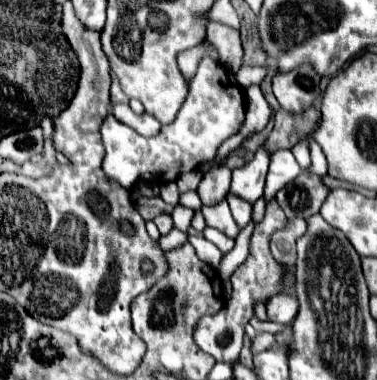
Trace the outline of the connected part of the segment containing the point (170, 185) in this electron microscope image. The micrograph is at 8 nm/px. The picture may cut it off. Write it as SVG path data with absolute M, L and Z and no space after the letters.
M165 182L165 184L161 184L161 198L163 198L163 202L175 206L177 200L179 200L177 184L175 184L175 182Z

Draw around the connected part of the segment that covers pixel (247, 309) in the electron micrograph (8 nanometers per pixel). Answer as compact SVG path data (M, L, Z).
M273 198L271 202L267 202L265 218L255 226L253 234L251 234L251 248L249 248L247 260L231 274L231 284L233 284L231 298L225 302L225 306L217 314L201 316L201 320L195 326L195 332L193 332L195 344L201 350L205 350L207 354L211 354L217 362L233 362L233 360L237 360L237 356L241 352L241 346L243 346L245 326L255 316L255 310L253 310L255 304L257 302L267 304L269 298L277 296L283 288L295 284L295 270L281 266L269 252L269 236L275 230L281 230L285 224L287 224L287 216L283 214L283 210L277 204L277 200Z

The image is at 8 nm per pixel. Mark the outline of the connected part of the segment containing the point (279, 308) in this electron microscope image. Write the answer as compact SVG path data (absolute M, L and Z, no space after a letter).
M281 294L273 298L273 302L269 302L267 306L267 314L271 322L293 322L297 312L299 312L299 302L291 294Z

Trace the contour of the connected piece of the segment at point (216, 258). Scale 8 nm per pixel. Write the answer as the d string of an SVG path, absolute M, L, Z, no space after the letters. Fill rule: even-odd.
M201 234L189 236L189 242L191 242L191 246L195 248L197 256L199 256L205 264L209 264L209 266L213 266L213 268L219 266L219 262L221 262L221 252L219 252L211 242L207 242Z

